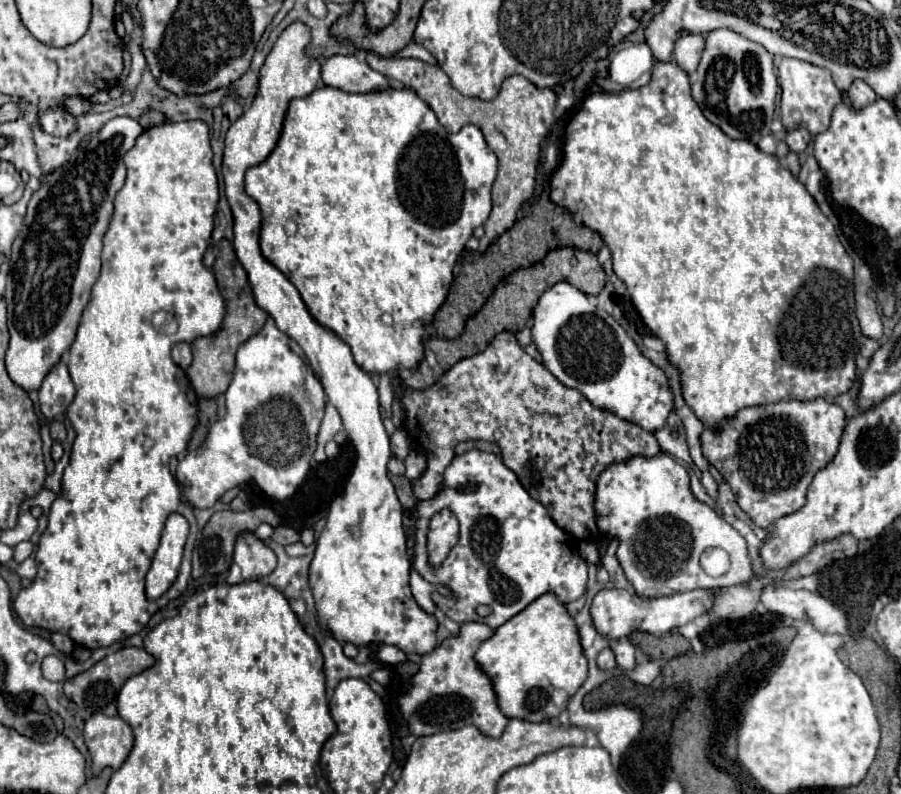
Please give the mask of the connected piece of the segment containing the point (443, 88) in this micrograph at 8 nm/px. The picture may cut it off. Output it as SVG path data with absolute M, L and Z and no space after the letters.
M368 52L366 62L376 72L384 74L394 82L398 80L400 84L412 88L422 100L428 100L430 108L436 112L438 120L448 132L458 132L464 122L472 122L482 130L488 148L498 156L498 176L492 186L492 212L484 224L484 236L480 238L478 248L480 252L484 252L502 232L506 232L516 222L518 208L534 192L536 166L540 160L540 142L554 124L556 94L550 88L538 88L524 76L514 74L504 80L504 86L500 88L500 94L494 100L480 102L476 98L462 96L456 88L452 88L442 68L426 64L422 60L398 56L384 58L374 52Z

